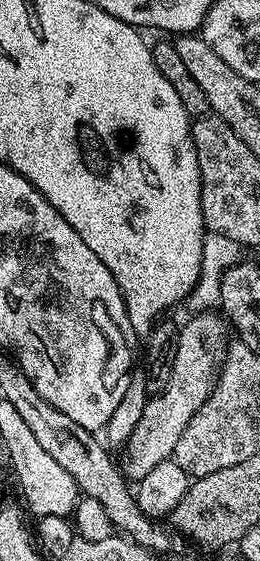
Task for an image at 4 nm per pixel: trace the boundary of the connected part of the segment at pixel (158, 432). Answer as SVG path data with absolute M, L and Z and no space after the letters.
M213 310L199 311L191 314L189 318L190 320L186 324L184 322L181 324L178 332L176 361L172 369L172 377L168 377L168 385L164 385L162 391L149 396L147 404L144 405L143 416L140 417L140 421L132 430L130 439L124 444L126 456L120 459L120 467L127 480L137 481L143 479L151 469L156 469L156 465L160 465L160 461L173 456L176 441L180 441L180 433L184 433L184 429L188 429L188 421L192 421L192 417L196 415L200 405L204 405L204 401L208 401L208 397L214 388L214 380L221 368L222 360L226 357L228 344L232 339L232 331L227 320Z

